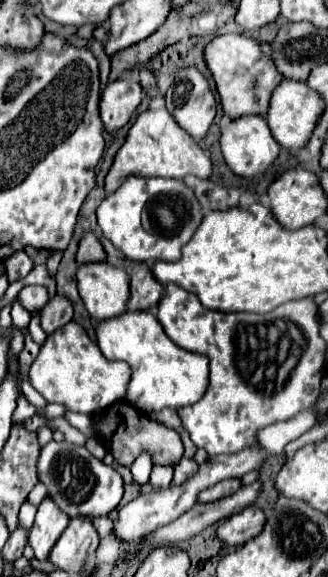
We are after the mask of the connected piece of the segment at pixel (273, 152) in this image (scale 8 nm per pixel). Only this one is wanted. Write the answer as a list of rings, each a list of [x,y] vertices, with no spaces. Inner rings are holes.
[[[241,116],[233,120],[227,128],[223,128],[221,152],[231,172],[243,178],[257,178],[257,176],[263,176],[273,166],[273,162],[279,158],[281,146],[271,136],[271,130],[263,116]]]

